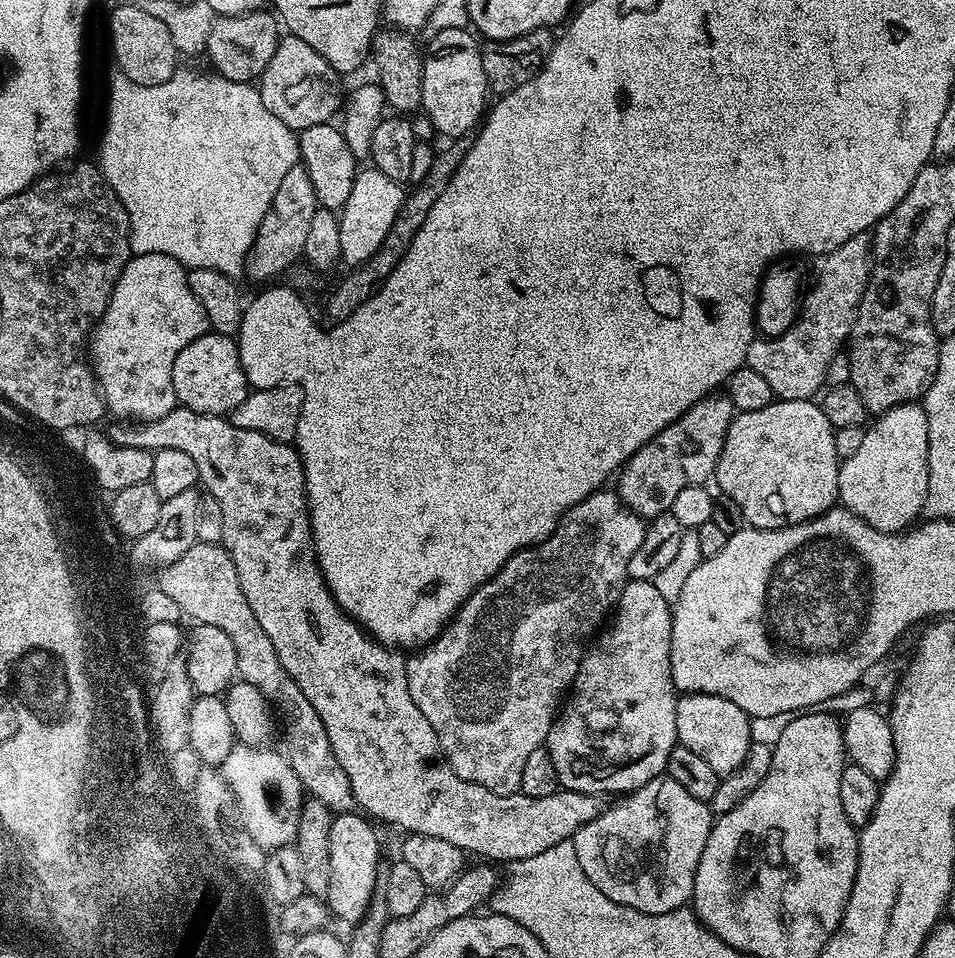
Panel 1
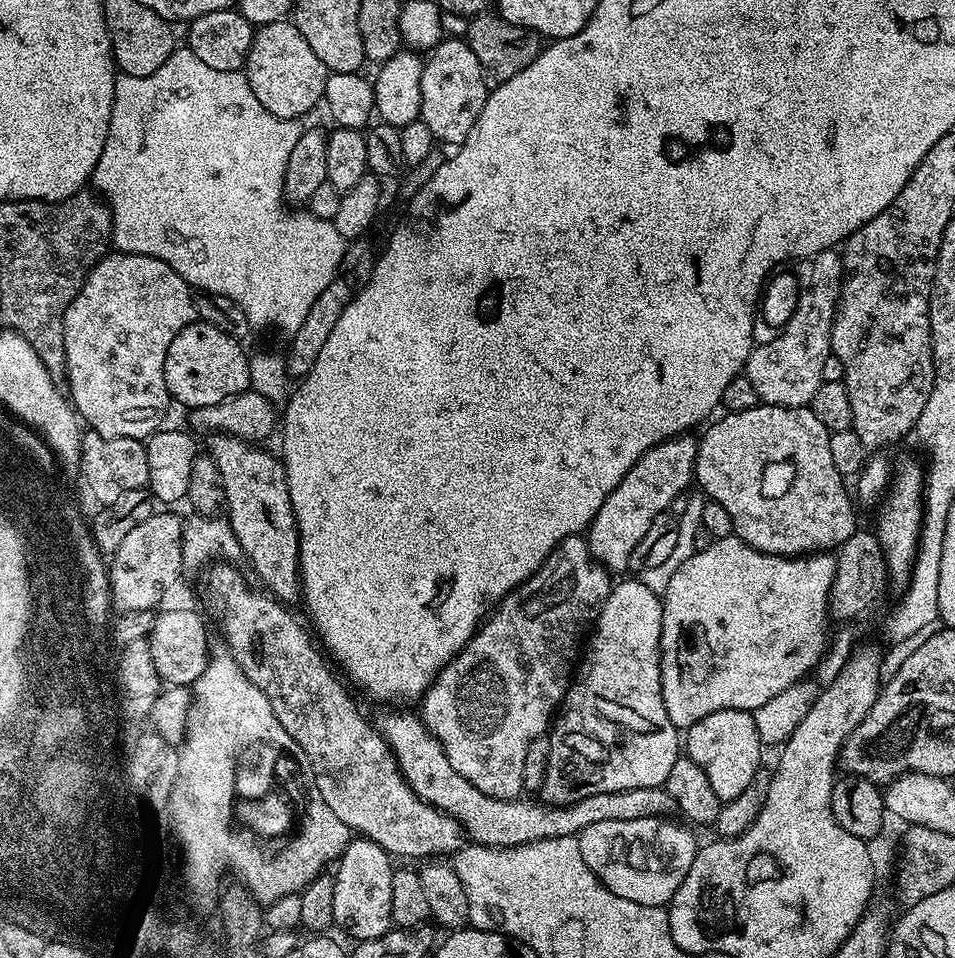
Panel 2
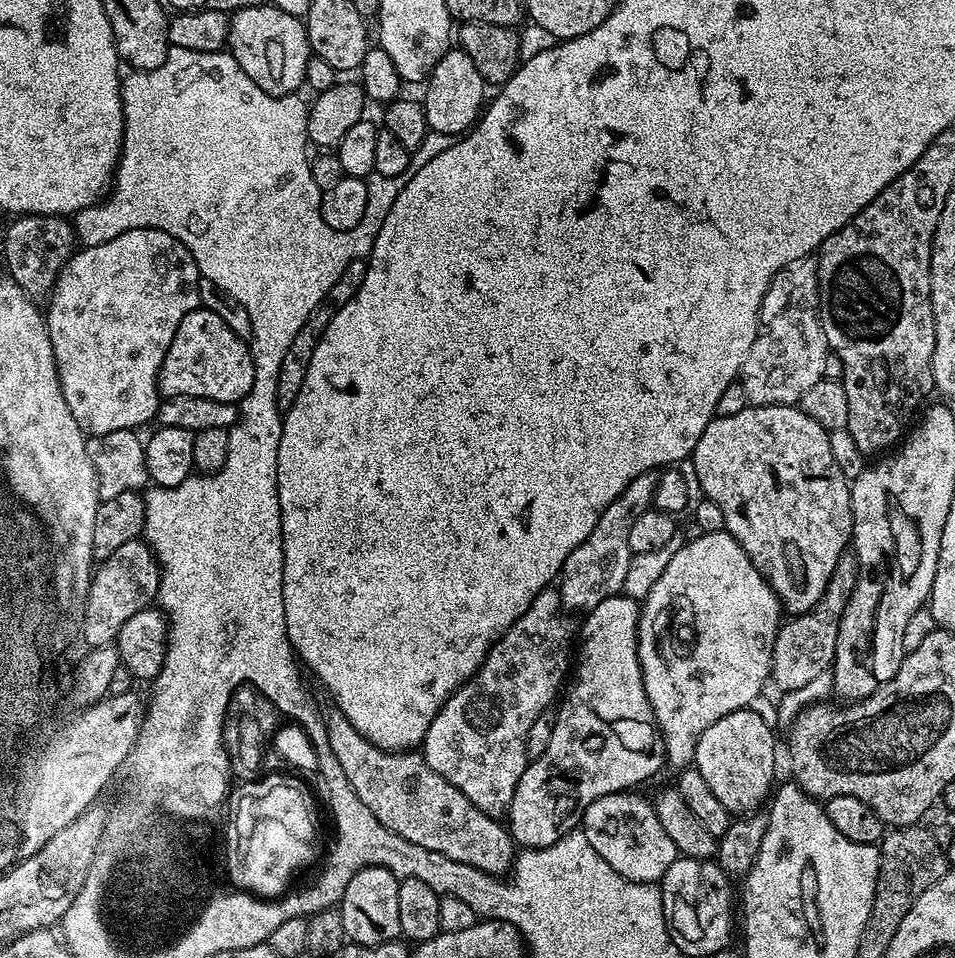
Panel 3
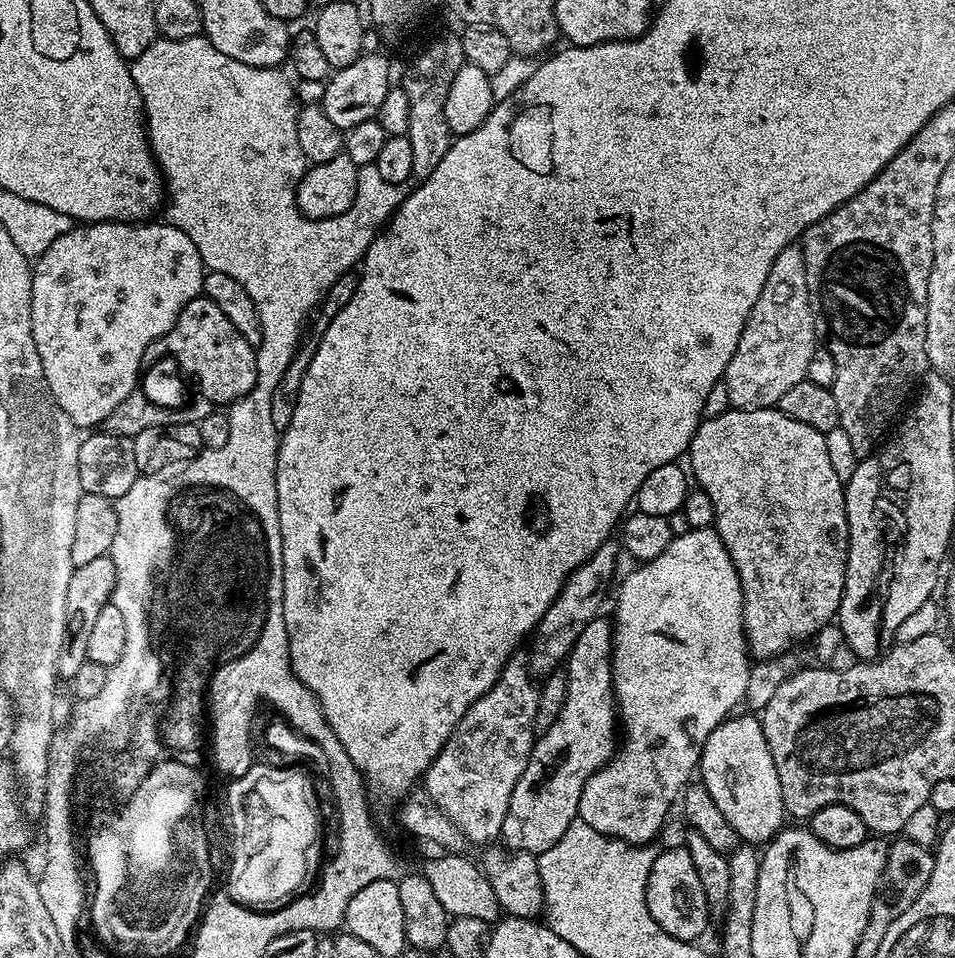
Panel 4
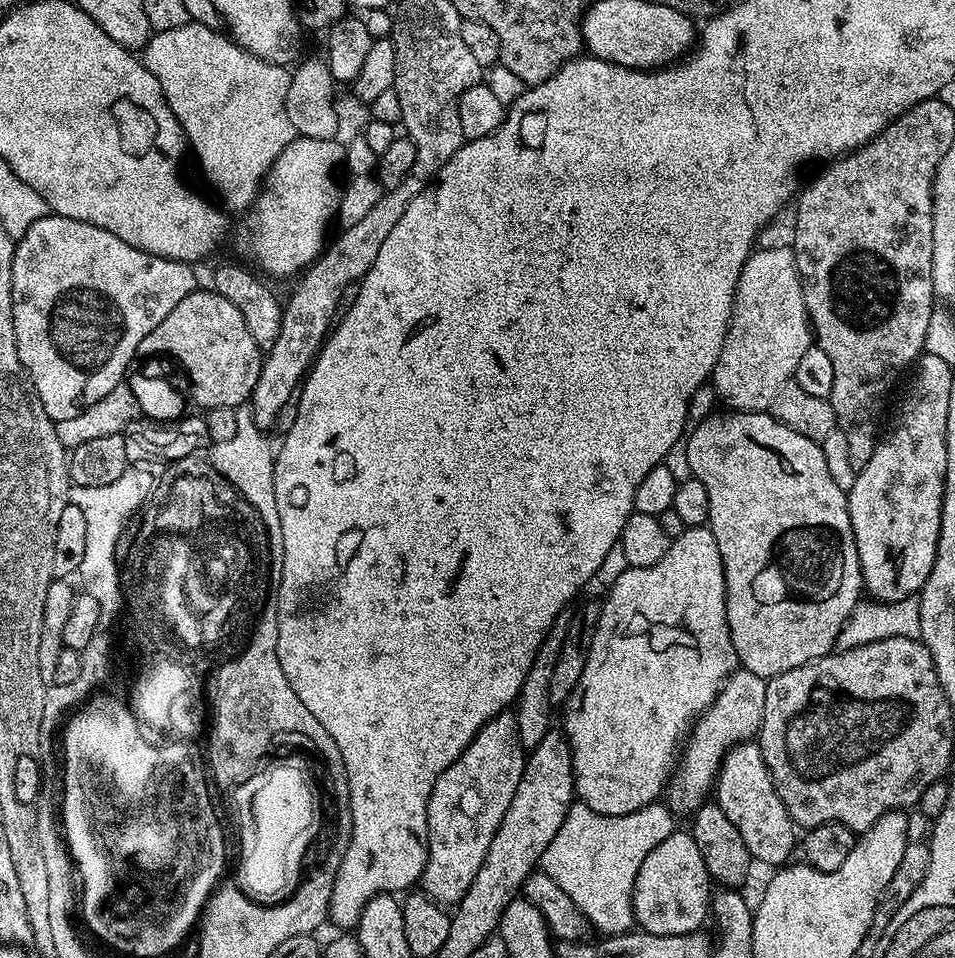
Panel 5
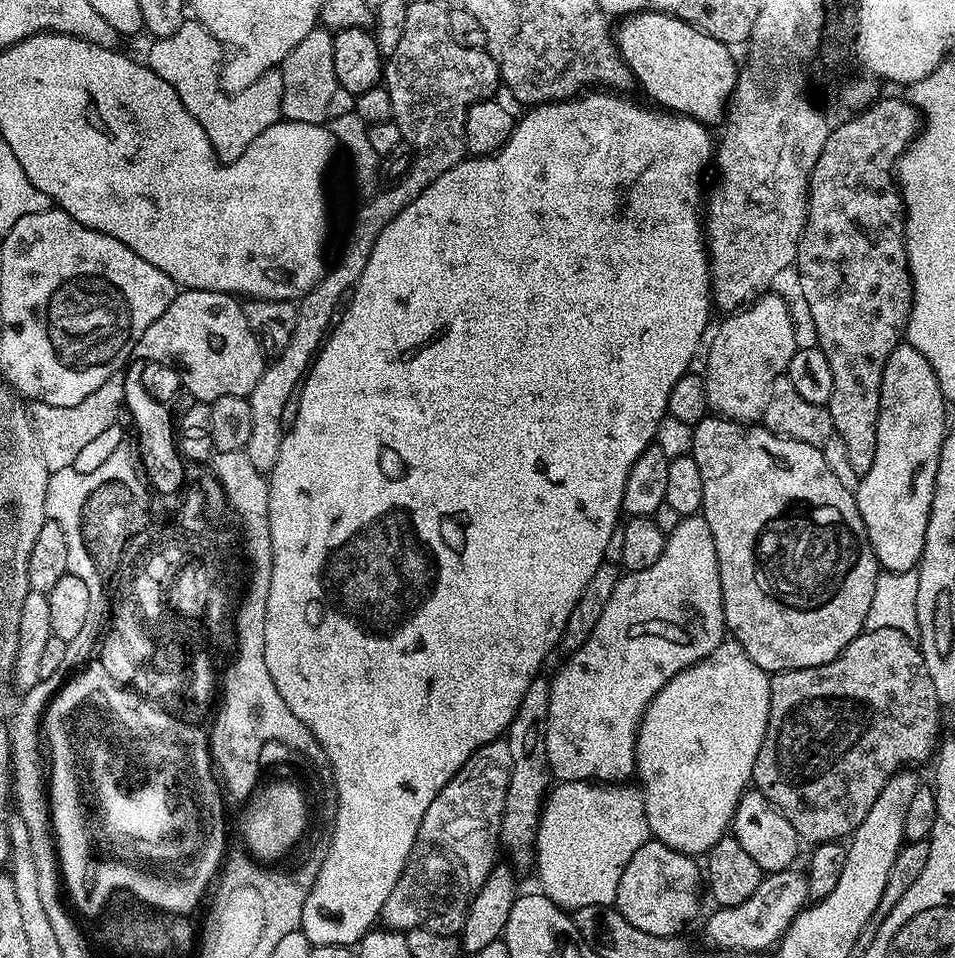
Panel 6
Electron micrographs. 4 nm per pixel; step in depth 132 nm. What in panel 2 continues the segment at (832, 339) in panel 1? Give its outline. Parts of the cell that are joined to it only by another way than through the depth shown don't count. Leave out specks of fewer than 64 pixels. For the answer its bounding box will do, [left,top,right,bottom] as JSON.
[746,250,844,408]

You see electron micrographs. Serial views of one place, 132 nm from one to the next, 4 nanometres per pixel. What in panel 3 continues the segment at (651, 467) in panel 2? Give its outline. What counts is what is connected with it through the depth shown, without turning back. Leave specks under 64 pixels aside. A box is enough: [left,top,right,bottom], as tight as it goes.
[558,471,656,614]

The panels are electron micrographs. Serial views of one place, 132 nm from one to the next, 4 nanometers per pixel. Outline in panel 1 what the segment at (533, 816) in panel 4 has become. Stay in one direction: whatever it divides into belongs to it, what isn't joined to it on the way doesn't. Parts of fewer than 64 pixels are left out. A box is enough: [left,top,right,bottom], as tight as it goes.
[546,580,678,793]

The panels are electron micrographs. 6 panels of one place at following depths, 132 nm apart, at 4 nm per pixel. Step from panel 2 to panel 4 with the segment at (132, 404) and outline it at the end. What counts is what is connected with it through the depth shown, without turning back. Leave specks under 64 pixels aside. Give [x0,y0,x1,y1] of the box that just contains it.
[30,222,206,430]

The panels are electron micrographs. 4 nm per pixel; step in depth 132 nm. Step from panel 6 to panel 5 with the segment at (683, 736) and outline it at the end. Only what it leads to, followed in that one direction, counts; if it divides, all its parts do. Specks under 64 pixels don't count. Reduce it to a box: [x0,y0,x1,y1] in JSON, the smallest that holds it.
[666,670,765,813]

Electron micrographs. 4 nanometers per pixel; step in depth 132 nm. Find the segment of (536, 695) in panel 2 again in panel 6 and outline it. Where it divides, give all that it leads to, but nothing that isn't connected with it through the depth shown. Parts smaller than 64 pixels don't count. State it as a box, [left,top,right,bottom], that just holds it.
[380,738,512,936]

